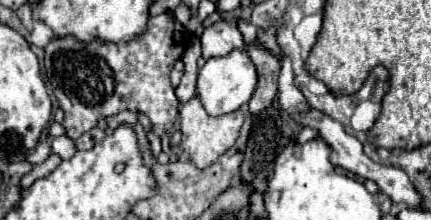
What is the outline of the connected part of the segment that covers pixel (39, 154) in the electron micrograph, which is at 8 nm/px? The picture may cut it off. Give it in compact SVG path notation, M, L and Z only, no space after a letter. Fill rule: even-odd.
M41 141L41 143L37 145L37 149L27 157L27 161L31 161L33 165L39 165L39 163L43 163L49 155L51 155L51 145L49 145L47 141Z

